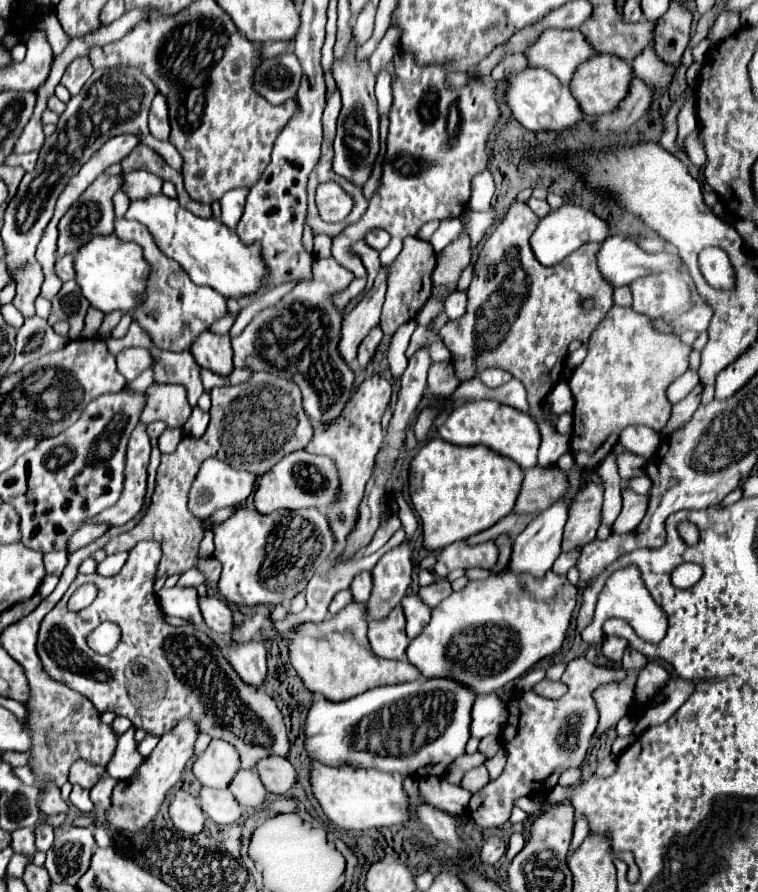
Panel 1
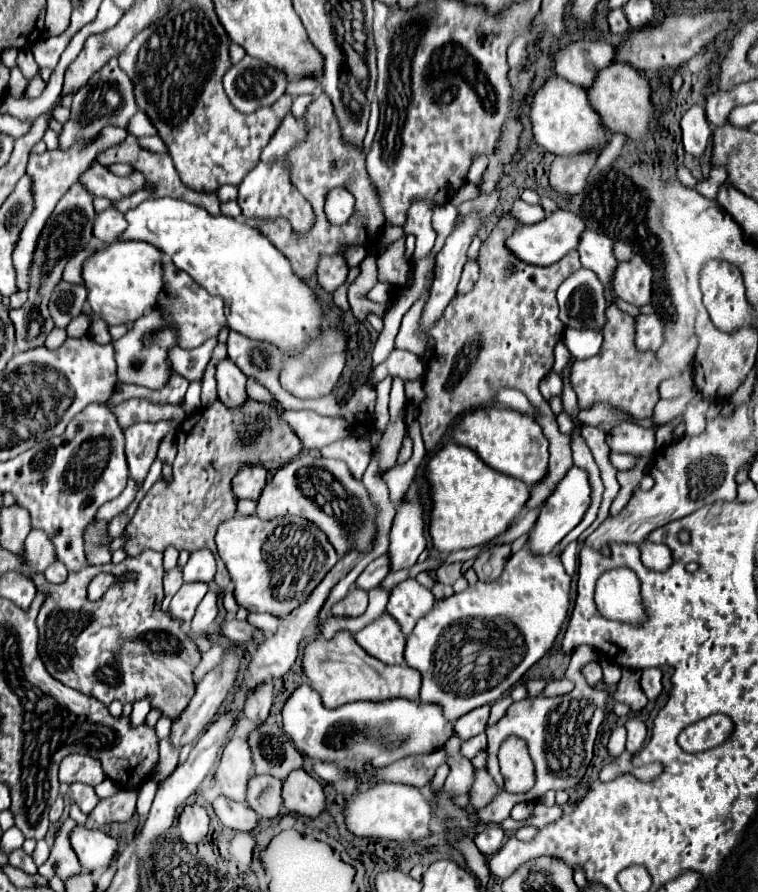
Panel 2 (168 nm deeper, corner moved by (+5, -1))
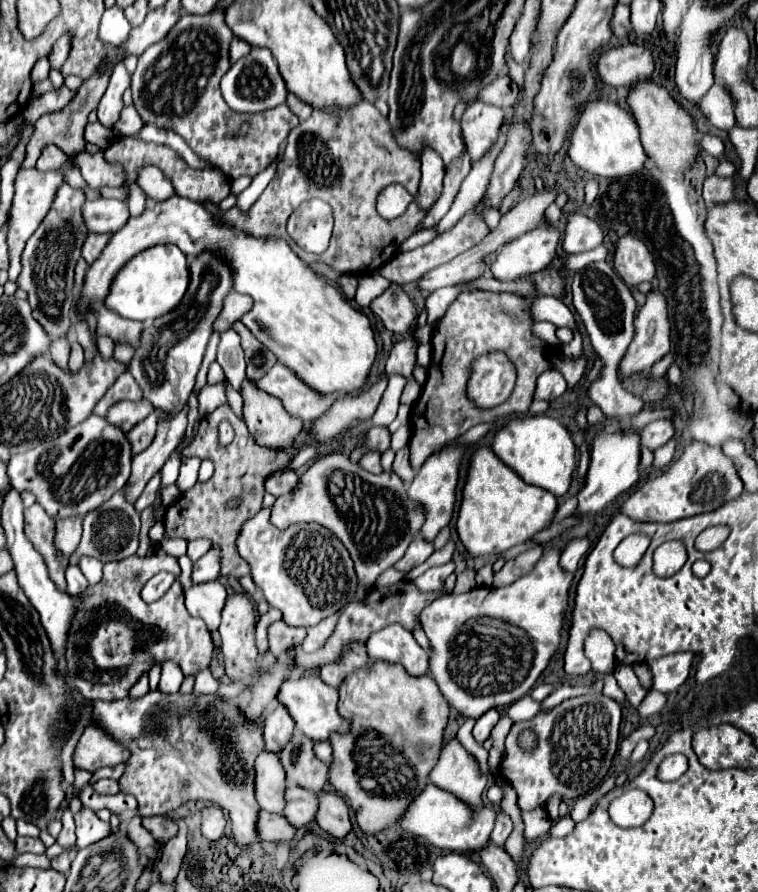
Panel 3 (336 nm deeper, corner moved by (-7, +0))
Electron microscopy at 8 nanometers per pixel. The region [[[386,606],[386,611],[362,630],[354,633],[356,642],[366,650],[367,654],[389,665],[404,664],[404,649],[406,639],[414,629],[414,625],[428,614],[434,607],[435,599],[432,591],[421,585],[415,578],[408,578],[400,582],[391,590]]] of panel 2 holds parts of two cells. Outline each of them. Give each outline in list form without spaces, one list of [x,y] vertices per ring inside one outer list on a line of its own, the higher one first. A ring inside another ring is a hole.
[[[415,578],[400,582],[391,590],[386,611],[400,623],[405,637],[414,629],[414,625],[434,607],[432,591],[421,585]]]
[[[384,611],[382,616],[366,624],[362,630],[354,633],[356,642],[366,650],[367,654],[389,665],[404,664],[405,635],[400,623]]]

